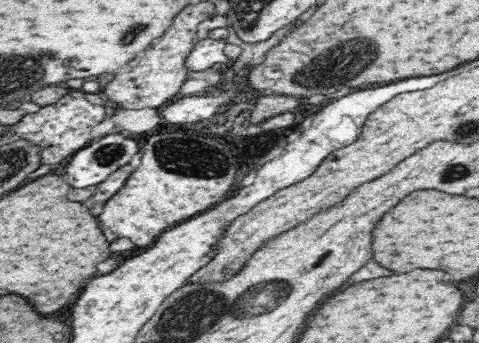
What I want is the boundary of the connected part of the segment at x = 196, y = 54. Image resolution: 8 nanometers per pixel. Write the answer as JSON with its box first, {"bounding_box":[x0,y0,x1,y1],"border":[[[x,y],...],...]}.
{"bounding_box":[184,38,236,71],"border":[[[212,38],[198,40],[184,59],[186,71],[204,71],[215,63],[221,63],[225,68],[234,65],[236,59],[229,58],[224,54],[225,43],[224,40]]]}

